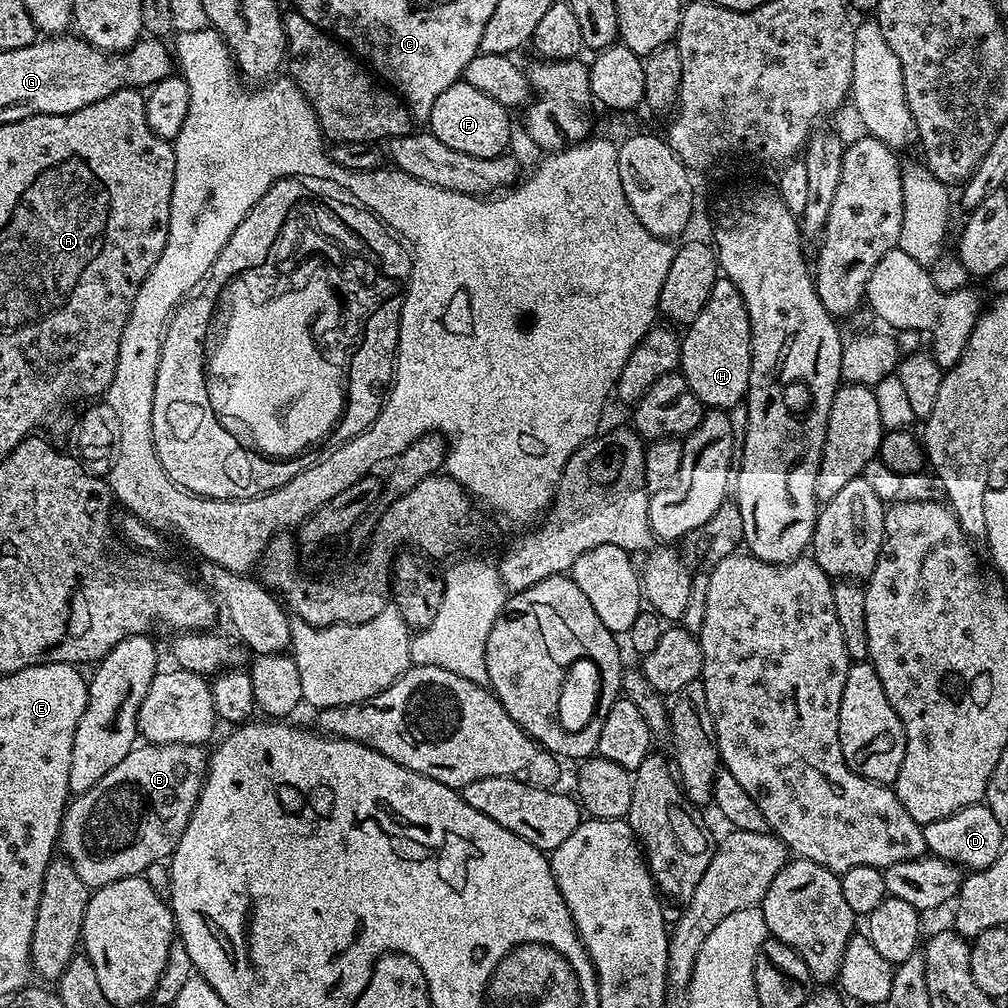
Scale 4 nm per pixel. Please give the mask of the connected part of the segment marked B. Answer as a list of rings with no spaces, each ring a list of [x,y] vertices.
[[[141,743],[102,782],[69,803],[60,823],[58,848],[89,889],[147,873],[151,864],[171,857],[208,774],[204,751],[198,744]]]

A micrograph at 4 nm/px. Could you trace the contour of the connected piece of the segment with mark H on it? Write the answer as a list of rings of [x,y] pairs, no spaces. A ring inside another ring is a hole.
[[[727,278],[717,279],[710,290],[708,307],[700,311],[687,332],[688,340],[686,336],[686,343],[682,348],[686,357],[686,367],[682,375],[690,390],[694,390],[705,409],[732,410],[739,400],[741,403],[747,397],[752,369],[752,328],[748,324],[748,311],[738,286],[734,286],[734,282]],[[712,320],[720,324],[721,332],[712,328]]]

